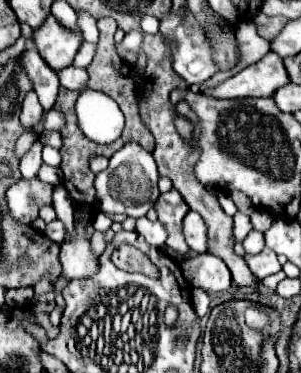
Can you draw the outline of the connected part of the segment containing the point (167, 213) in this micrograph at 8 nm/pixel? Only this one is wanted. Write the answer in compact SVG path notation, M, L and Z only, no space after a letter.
M168 191L168 193L162 193L156 201L156 211L158 211L158 221L162 221L168 229L168 241L166 245L180 253L182 257L190 253L190 247L186 245L184 237L182 237L182 219L184 215L190 211L190 207L186 205L186 201L178 195L178 191Z

